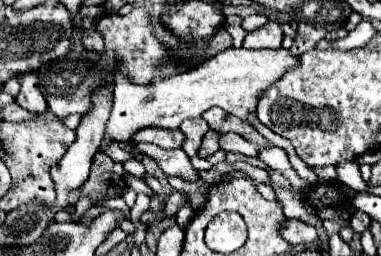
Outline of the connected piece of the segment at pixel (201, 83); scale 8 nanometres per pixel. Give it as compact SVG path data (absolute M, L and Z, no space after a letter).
M229 47L215 57L203 61L189 73L173 75L161 81L151 83L149 87L139 87L127 81L127 77L119 75L113 91L113 107L105 127L105 143L111 141L131 141L133 133L145 127L159 129L179 129L181 121L187 117L201 117L207 109L219 105L227 113L247 119L247 113L257 107L261 93L277 81L285 71L289 71L297 63L287 49L235 49Z

